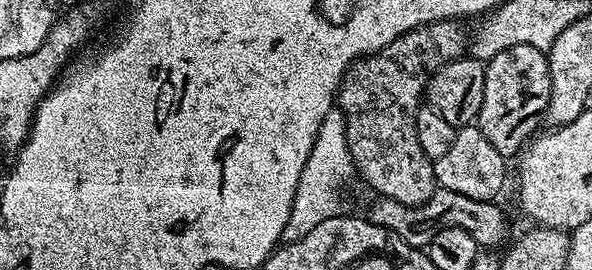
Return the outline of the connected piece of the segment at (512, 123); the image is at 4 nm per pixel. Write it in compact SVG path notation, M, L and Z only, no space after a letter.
M520 44L498 53L485 65L485 96L481 99L477 125L497 152L504 156L518 155L529 136L536 133L535 117L538 114L540 117L549 104L551 73L547 54L529 44Z

